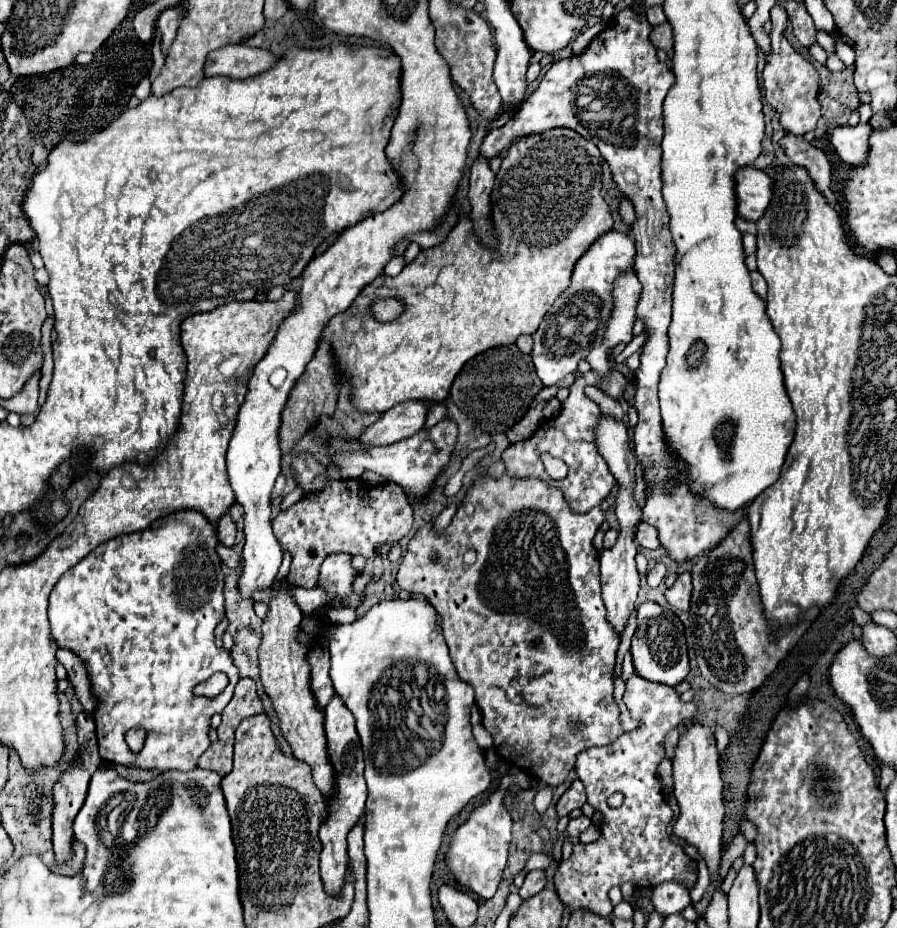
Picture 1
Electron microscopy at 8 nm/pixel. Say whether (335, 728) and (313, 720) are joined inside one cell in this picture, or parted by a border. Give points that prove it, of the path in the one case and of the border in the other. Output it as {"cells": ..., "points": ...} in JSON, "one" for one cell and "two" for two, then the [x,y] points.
{"cells":"two","points":[[324,710],[324,729],[326,739],[328,740],[328,753],[336,776],[333,797],[328,799]]}

